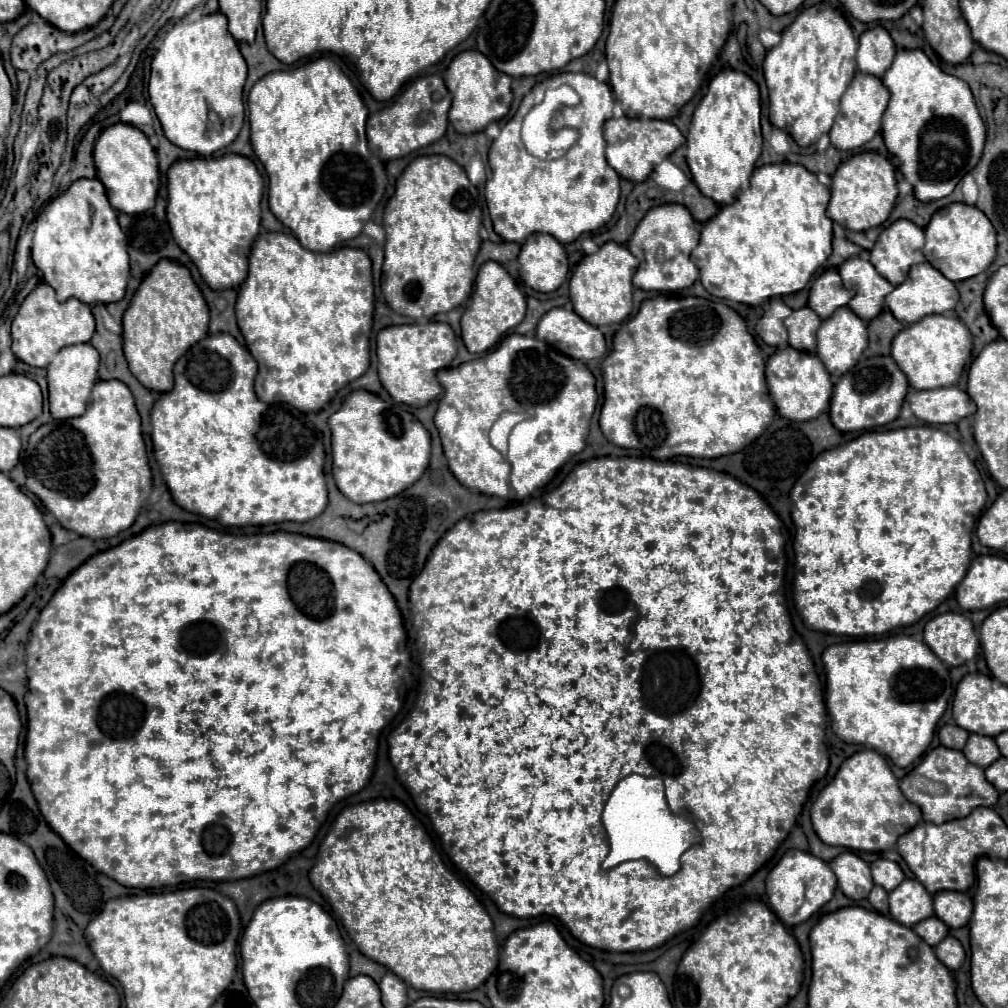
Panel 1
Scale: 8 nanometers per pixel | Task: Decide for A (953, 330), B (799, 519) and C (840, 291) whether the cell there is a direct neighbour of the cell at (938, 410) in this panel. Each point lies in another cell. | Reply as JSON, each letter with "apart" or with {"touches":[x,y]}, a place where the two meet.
{"A":{"touches":[933,388]},"B":{"touches":[935,425]},"C":"apart"}

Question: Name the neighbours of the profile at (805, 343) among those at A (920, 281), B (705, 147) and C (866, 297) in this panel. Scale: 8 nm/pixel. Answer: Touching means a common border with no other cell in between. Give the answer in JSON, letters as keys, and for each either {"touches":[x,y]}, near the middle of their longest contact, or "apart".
{"A":"apart","B":"apart","C":"apart"}

